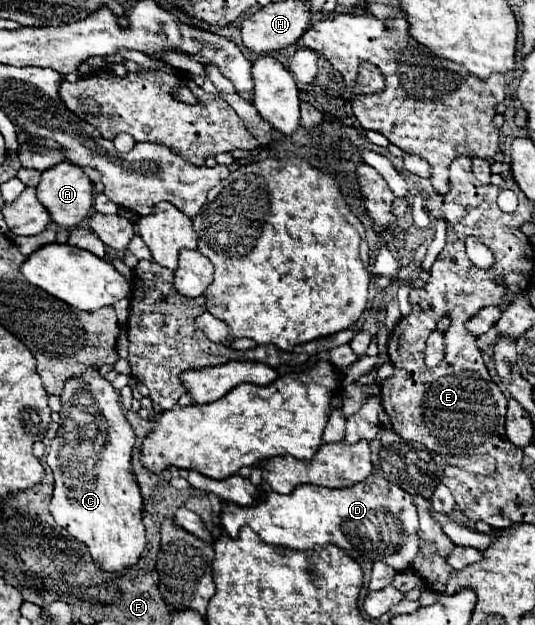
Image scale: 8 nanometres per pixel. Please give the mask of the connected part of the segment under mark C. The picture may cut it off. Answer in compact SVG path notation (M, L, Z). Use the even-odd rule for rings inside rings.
M88 368L84 376L74 376L64 384L62 400L62 420L56 436L46 446L46 462L54 472L54 494L50 500L50 514L58 522L58 526L66 528L72 536L84 542L96 562L104 570L120 570L124 566L136 564L146 540L144 540L144 524L142 524L142 496L132 474L132 448L134 448L134 430L124 418L120 410L118 394L112 384L102 378L98 368Z

